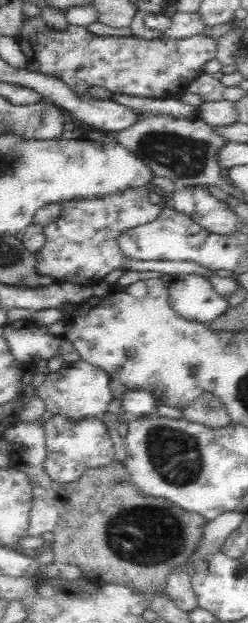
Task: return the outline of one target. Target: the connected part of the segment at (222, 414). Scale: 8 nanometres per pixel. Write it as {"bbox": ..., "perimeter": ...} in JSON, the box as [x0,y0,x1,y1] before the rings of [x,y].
{"bbox":[178,392,231,428],"perimeter":[[[213,392],[199,394],[191,404],[178,408],[180,419],[211,428],[225,426],[231,418],[225,404]]]}

